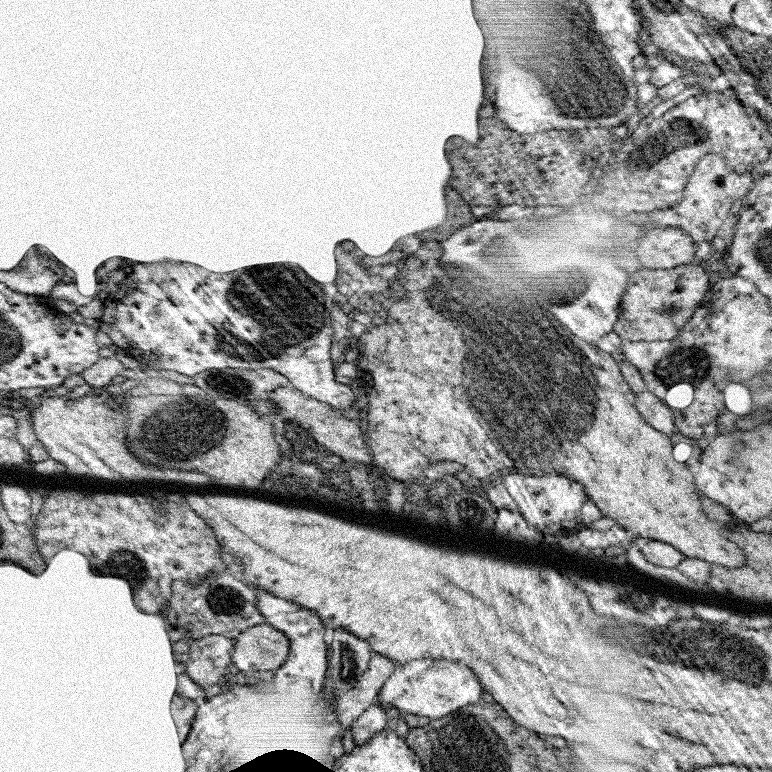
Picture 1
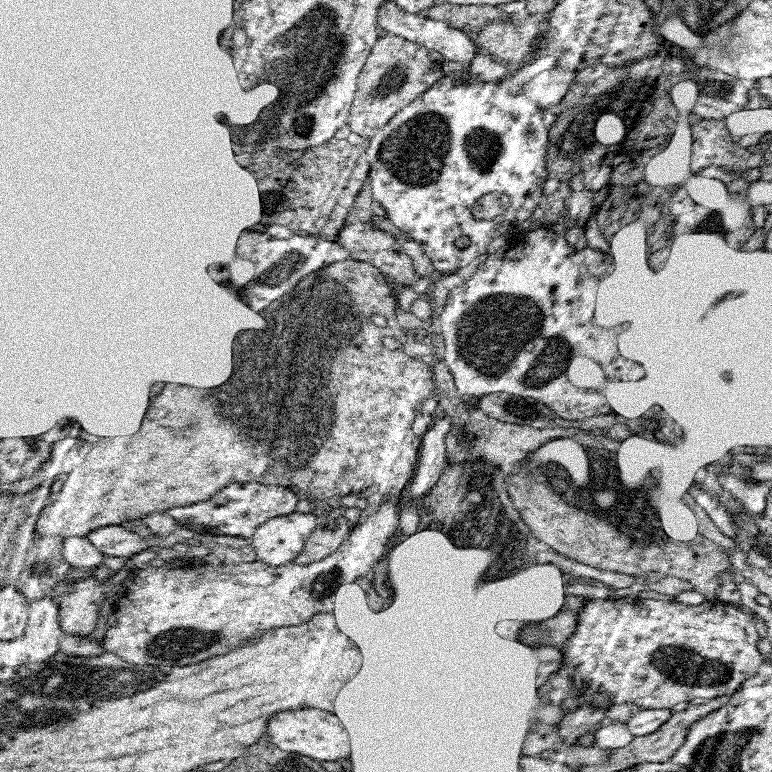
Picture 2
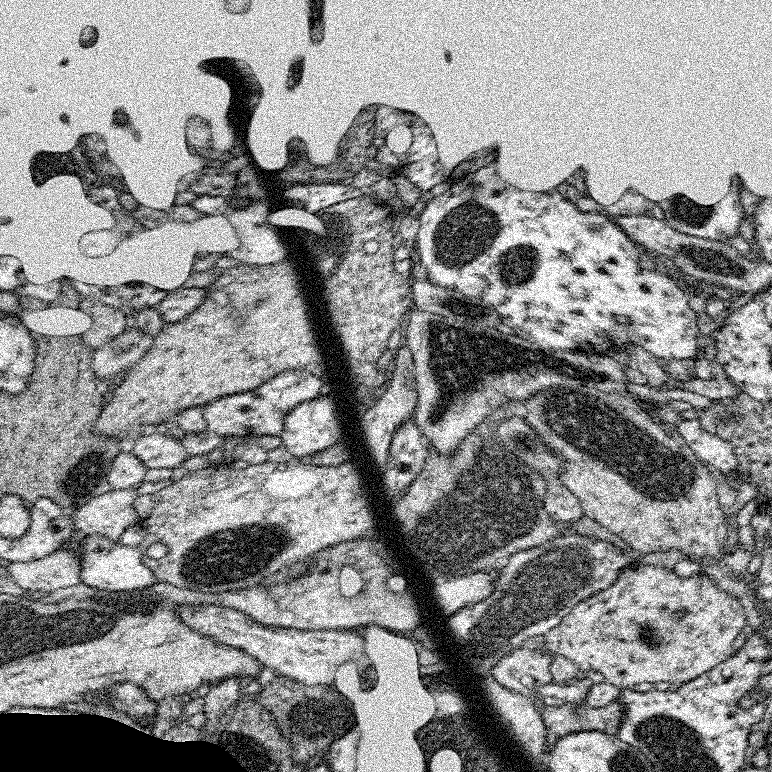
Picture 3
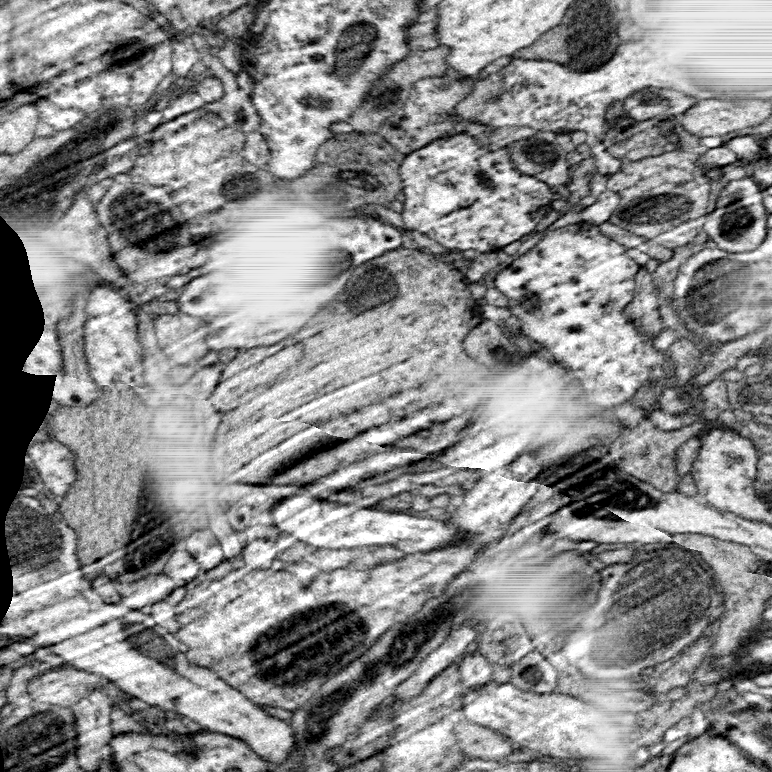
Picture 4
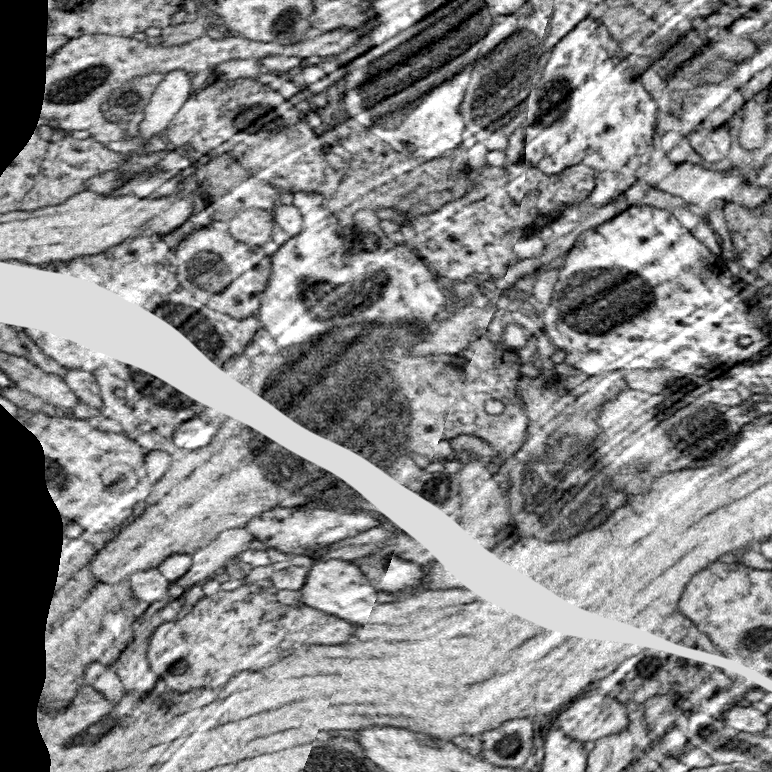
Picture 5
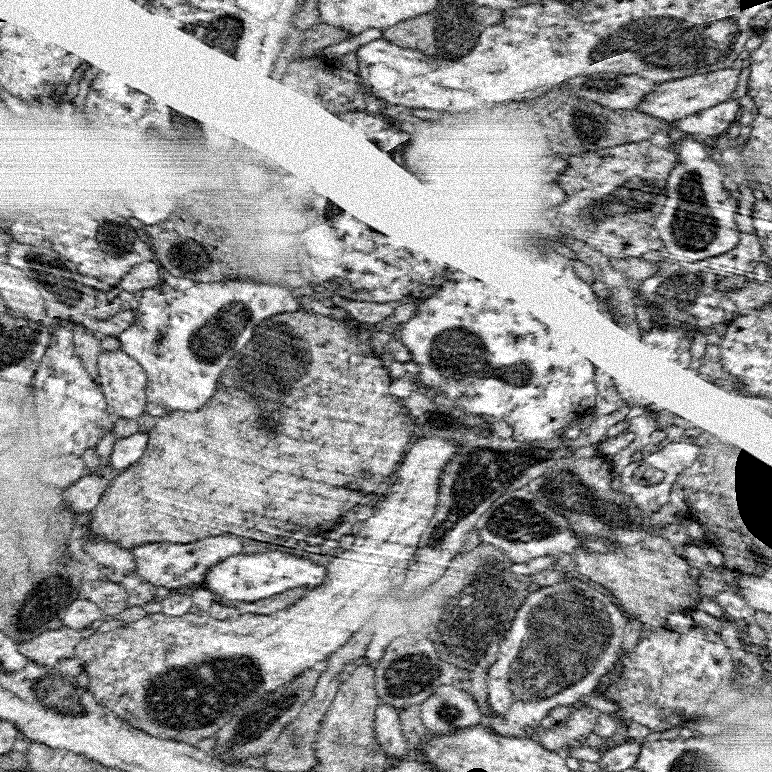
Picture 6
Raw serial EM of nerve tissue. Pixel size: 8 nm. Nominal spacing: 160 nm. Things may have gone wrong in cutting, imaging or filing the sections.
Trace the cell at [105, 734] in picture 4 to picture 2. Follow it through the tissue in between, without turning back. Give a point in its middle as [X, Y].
[44, 634]

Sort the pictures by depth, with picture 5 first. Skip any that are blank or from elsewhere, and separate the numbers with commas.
5, 1, 2, 3, 6, 4

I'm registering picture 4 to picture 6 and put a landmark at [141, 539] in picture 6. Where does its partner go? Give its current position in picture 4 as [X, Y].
[231, 488]

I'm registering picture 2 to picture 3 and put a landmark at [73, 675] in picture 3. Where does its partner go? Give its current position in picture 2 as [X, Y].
[45, 764]

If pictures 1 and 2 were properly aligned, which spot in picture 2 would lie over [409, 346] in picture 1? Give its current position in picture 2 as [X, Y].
[377, 378]

